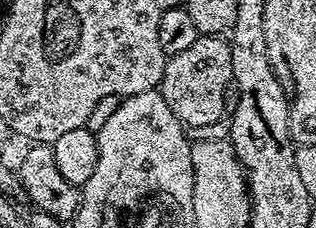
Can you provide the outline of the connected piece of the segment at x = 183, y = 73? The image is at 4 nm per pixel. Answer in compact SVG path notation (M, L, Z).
M200 35L189 49L168 58L157 89L165 97L165 105L173 109L184 128L211 127L219 118L224 118L229 88L233 83L232 73L230 42L218 35Z

